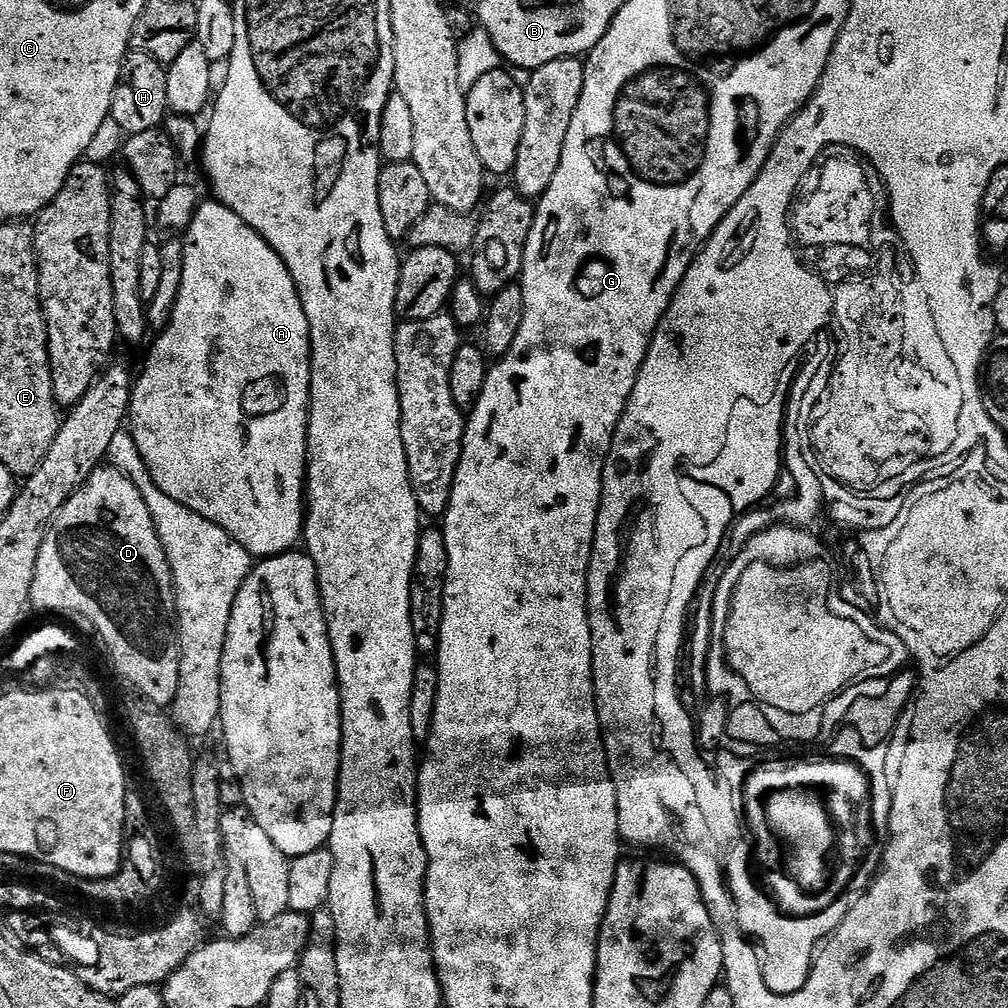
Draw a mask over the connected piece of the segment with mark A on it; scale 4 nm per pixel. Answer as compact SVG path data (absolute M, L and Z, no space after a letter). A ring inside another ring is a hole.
M208 198L196 209L196 214L183 237L184 269L182 270L182 290L178 294L178 302L168 325L159 333L156 345L144 364L144 373L137 375L132 390L132 406L130 409L130 430L134 434L134 442L138 442L138 450L142 450L142 458L146 458L146 466L174 498L174 502L182 502L194 514L202 514L210 522L222 526L226 534L234 537L253 558L281 556L284 552L293 551L301 543L306 519L306 473L308 470L308 409L312 402L312 339L310 338L310 322L306 322L306 310L302 306L302 298L296 289L290 270L278 258L278 254L260 237L249 224L242 222L234 210L221 204L215 198Z

